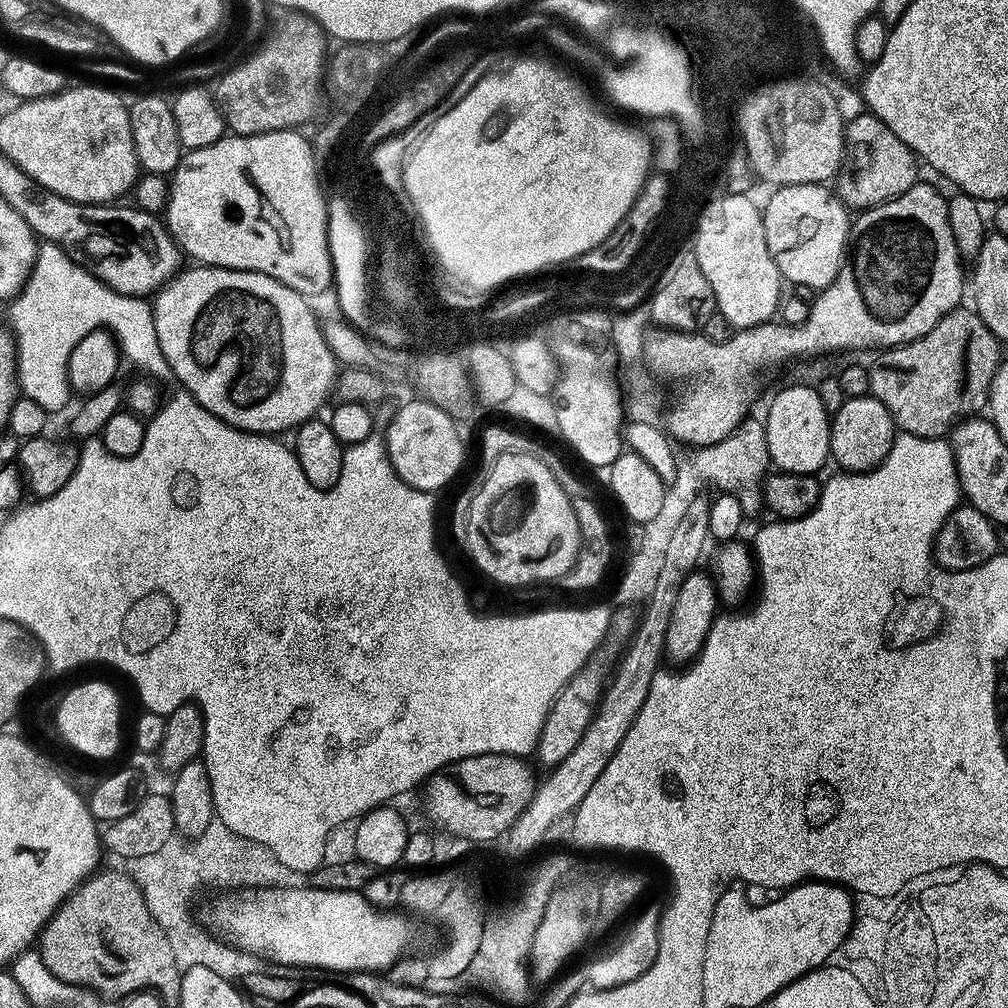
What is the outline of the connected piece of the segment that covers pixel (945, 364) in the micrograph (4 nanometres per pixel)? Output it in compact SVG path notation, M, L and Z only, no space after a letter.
M961 306L946 314L930 334L877 355L876 369L870 372L874 395L890 410L892 423L901 433L939 440L961 420L987 409L992 379L1002 363L1002 343L978 312L968 308Z

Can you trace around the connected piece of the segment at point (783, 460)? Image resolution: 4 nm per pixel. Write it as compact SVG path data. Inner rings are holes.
M792 384L784 388L768 404L768 416L763 417L766 430L768 459L781 472L819 473L819 468L830 460L830 415L811 384Z

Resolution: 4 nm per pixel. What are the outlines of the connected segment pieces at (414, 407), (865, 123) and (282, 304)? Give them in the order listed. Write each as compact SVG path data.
M427 399L412 400L400 407L384 433L388 460L407 485L434 492L440 484L459 475L464 462L464 444L457 421Z
M867 110L861 112L861 116L854 117L849 124L847 121L844 128L846 163L834 180L836 195L852 210L867 210L885 204L895 196L906 194L910 186L918 183L916 153L902 142L902 138L898 138L898 134L894 134L894 130L890 130L890 126L886 126L886 122Z
M195 265L187 270L181 269L165 282L155 293L152 300L153 314L155 318L155 334L158 335L159 348L167 360L171 375L181 383L185 391L199 402L207 412L214 414L219 420L243 432L254 432L260 435L282 434L284 430L291 431L299 427L305 421L313 419L319 412L318 408L329 401L334 388L334 382L338 373L338 363L327 346L322 334L321 325L309 306L307 297L291 290L288 286L282 286L277 279L256 271L236 271L233 268L222 268L216 265Z

